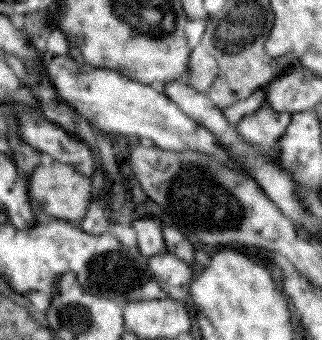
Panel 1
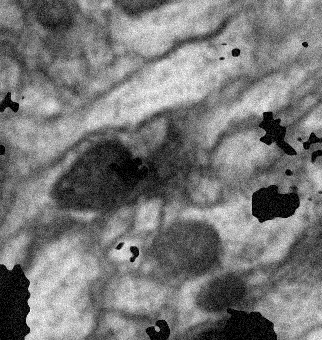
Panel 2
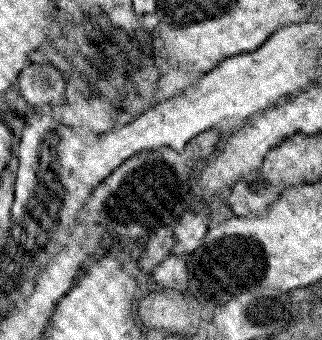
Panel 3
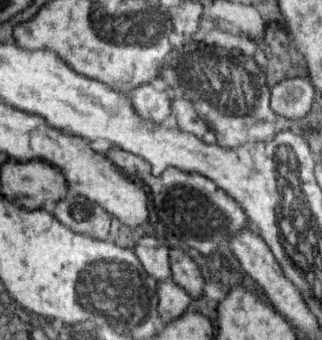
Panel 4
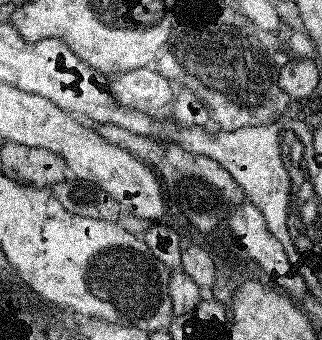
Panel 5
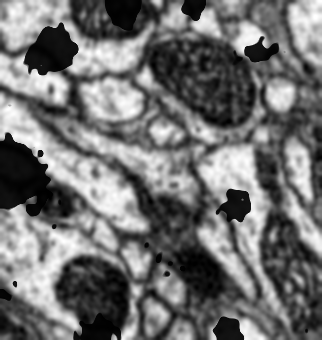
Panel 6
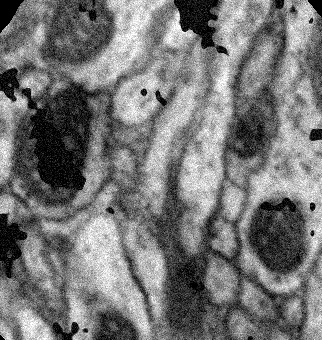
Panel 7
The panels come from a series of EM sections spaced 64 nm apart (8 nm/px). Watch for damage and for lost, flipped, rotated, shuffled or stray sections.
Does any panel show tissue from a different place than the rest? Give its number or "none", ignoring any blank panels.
none

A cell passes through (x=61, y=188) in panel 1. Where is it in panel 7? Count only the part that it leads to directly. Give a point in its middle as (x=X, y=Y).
(x=255, y=70)

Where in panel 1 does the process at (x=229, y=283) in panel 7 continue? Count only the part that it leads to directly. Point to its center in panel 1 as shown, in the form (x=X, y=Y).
(x=177, y=244)

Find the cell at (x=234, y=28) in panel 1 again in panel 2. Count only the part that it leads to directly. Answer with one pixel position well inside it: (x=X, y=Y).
(x=52, y=19)

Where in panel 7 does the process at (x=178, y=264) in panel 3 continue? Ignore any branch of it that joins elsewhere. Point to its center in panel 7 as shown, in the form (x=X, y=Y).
(x=253, y=298)

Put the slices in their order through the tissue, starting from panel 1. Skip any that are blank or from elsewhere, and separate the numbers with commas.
1, 2, 3, 4, 5, 6, 7

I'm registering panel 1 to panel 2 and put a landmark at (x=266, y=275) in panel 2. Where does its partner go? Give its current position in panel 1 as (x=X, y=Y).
(x=36, y=304)

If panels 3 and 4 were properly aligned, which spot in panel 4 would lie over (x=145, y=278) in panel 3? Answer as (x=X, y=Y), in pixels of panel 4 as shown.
(x=197, y=299)

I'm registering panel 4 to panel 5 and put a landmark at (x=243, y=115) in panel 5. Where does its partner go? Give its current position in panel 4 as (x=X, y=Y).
(x=237, y=130)

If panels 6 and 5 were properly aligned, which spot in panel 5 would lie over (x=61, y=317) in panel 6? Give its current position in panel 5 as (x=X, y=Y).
(x=95, y=310)

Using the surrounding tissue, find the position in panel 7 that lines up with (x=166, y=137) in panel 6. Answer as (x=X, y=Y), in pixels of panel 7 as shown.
(x=121, y=166)

